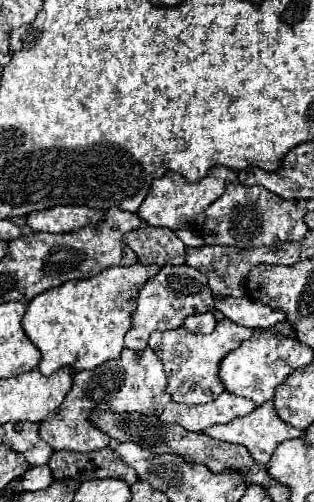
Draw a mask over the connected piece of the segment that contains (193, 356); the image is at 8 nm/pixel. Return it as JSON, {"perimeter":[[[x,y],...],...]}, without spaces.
{"perimeter":[[[221,319],[213,333],[199,335],[187,333],[185,329],[171,329],[163,333],[153,333],[149,339],[149,347],[157,353],[165,367],[167,375],[167,393],[175,403],[185,403],[189,407],[203,405],[217,399],[225,389],[223,381],[219,379],[219,365],[227,353],[237,349],[243,341],[247,341],[255,331],[243,325],[235,325],[233,321]]]}

